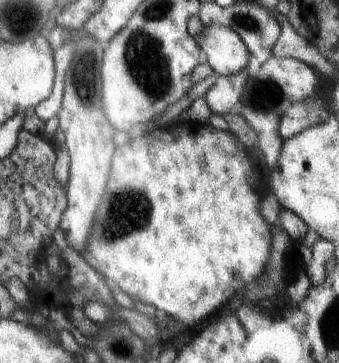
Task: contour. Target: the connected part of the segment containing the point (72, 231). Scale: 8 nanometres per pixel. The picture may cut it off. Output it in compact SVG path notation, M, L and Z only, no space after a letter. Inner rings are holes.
M53 26L46 32L48 42L54 51L66 45L66 42L76 44L76 52L73 52L71 57L72 64L68 66L64 76L64 94L57 116L70 156L69 180L65 186L67 205L59 228L68 240L69 246L80 254L86 252L88 236L92 236L92 224L96 224L96 208L104 198L112 158L116 152L116 145L112 144L114 130L110 128L110 122L100 110L100 60L104 47L83 30L66 32L60 26Z

